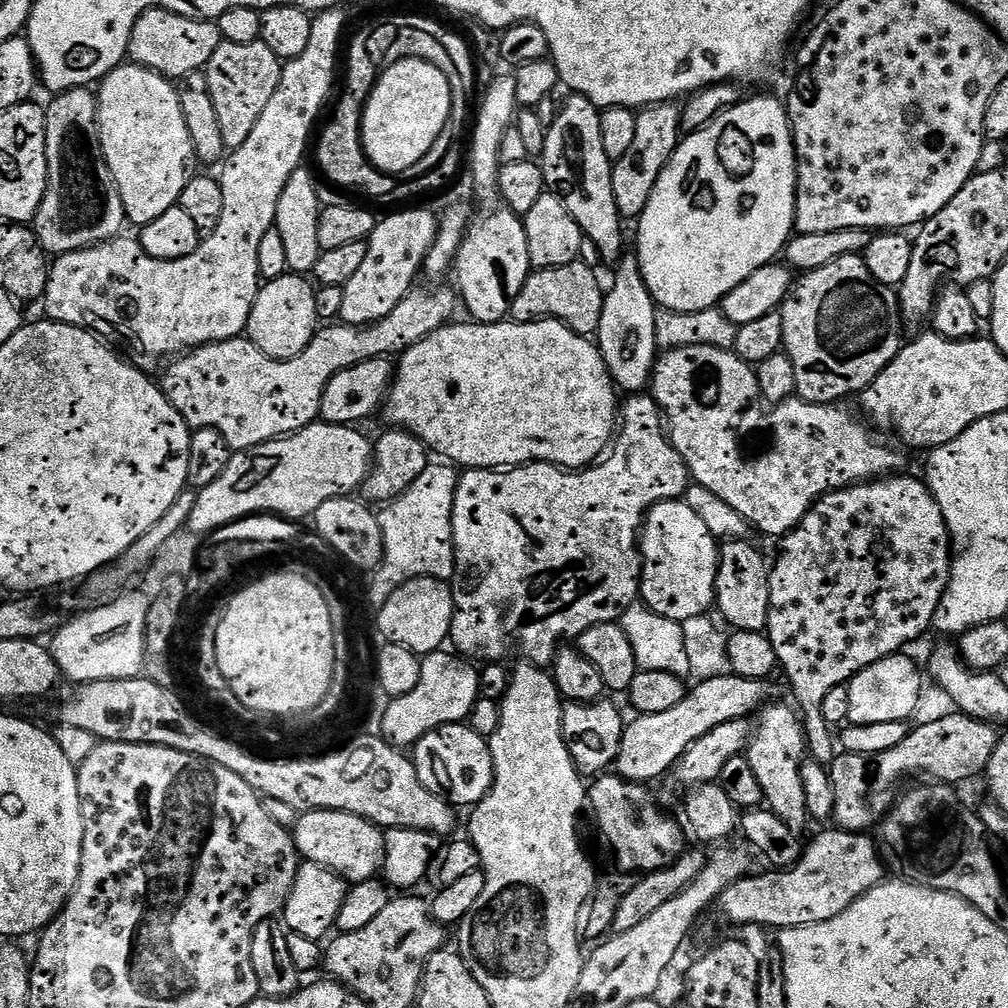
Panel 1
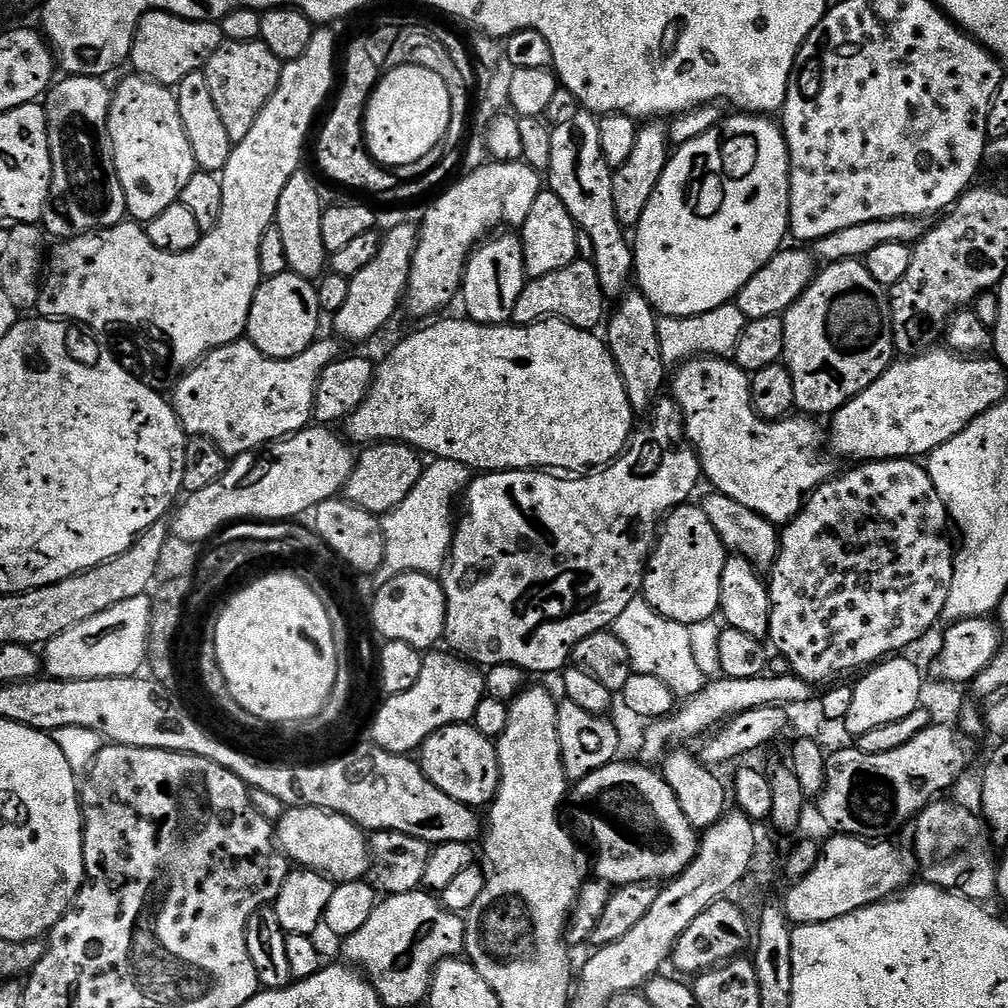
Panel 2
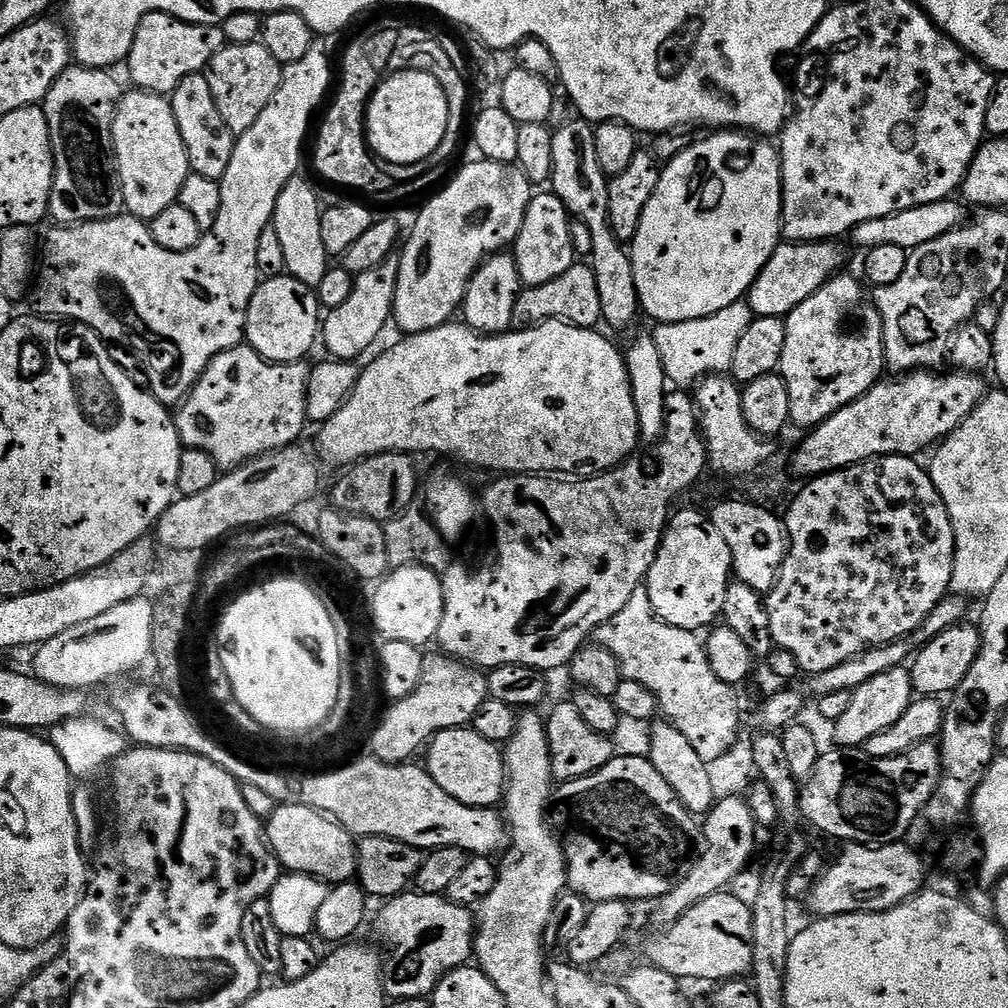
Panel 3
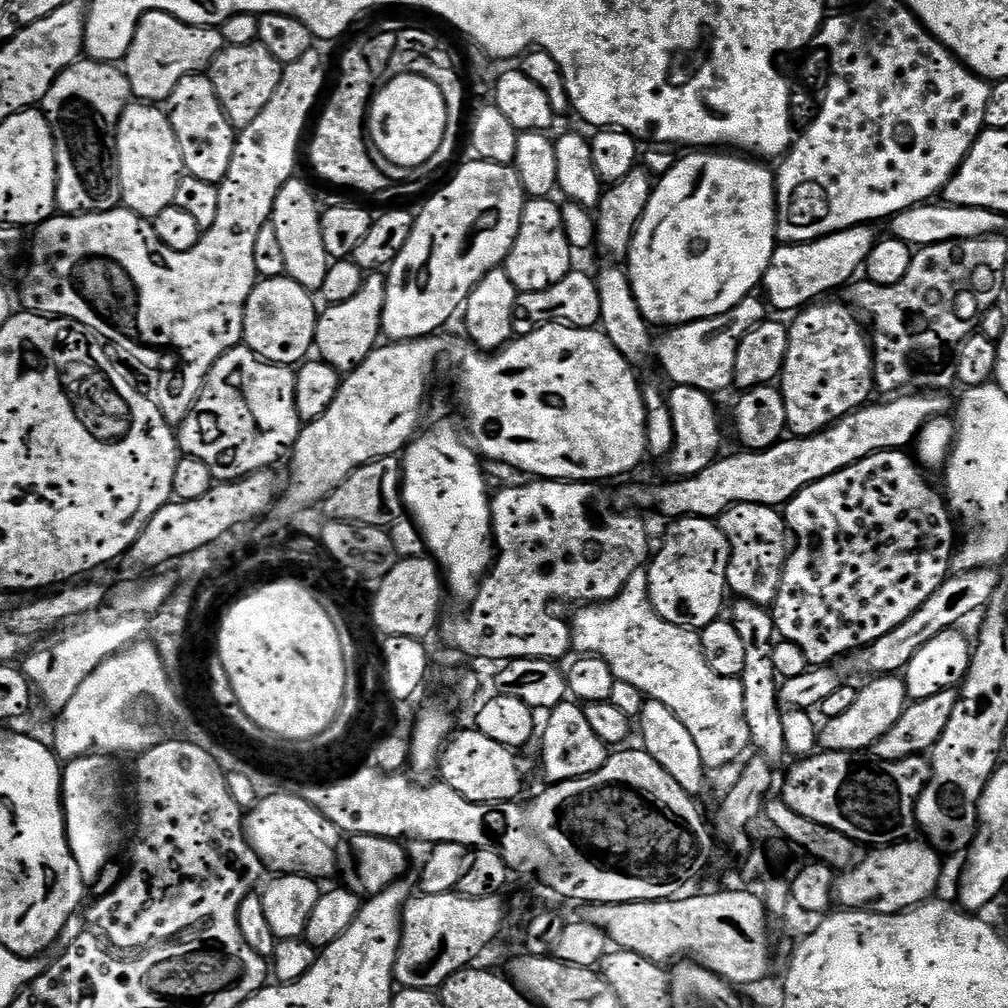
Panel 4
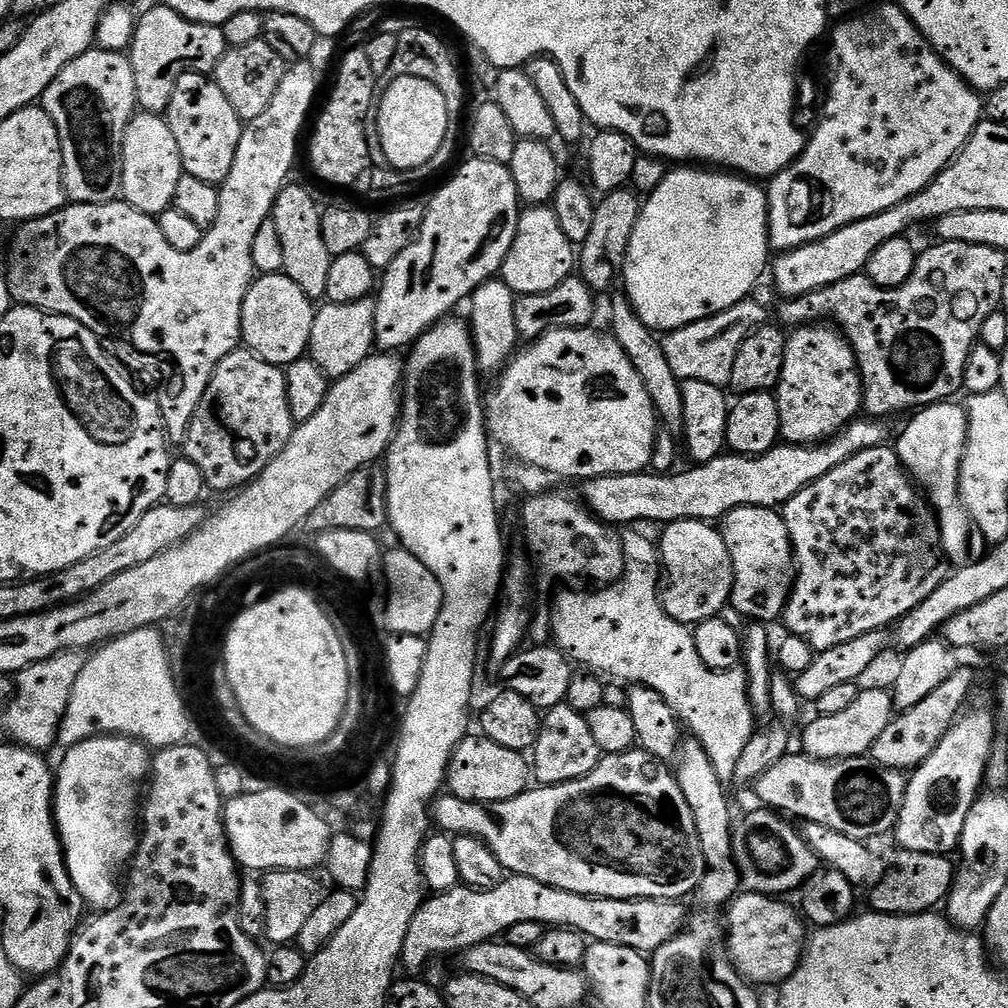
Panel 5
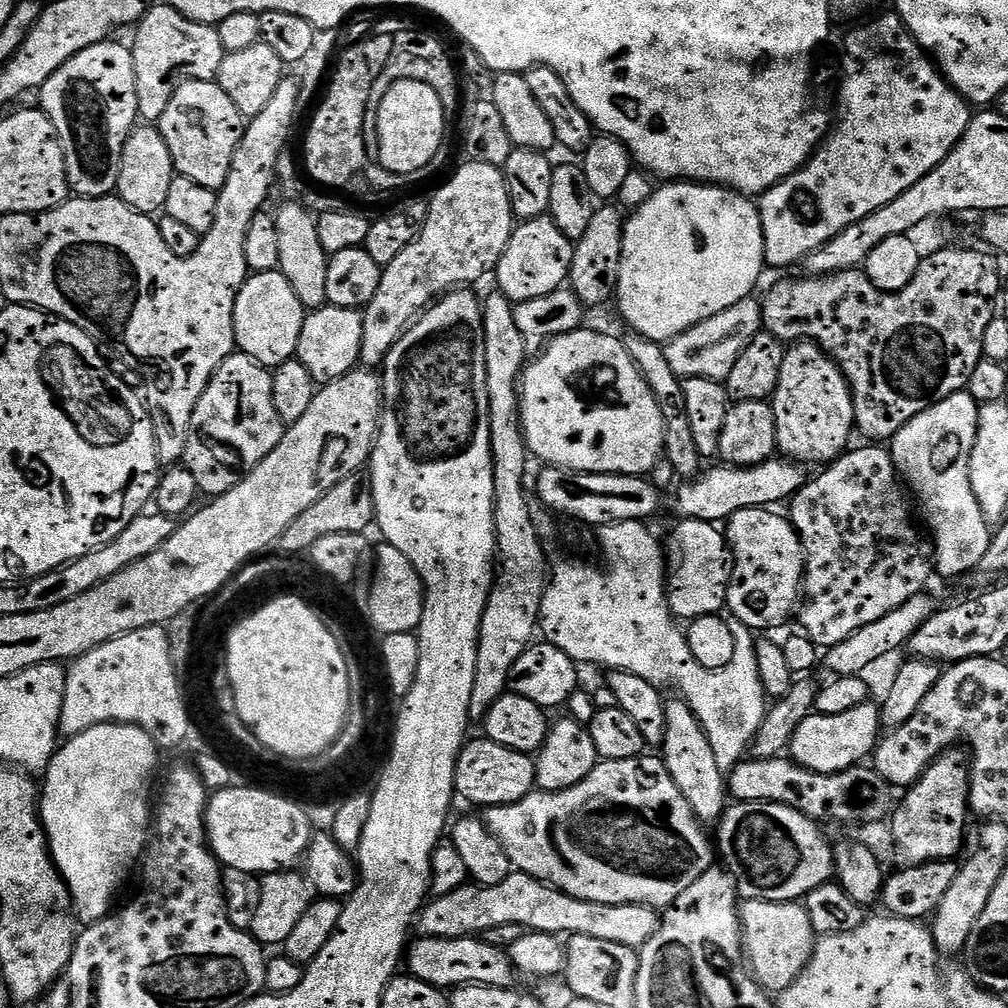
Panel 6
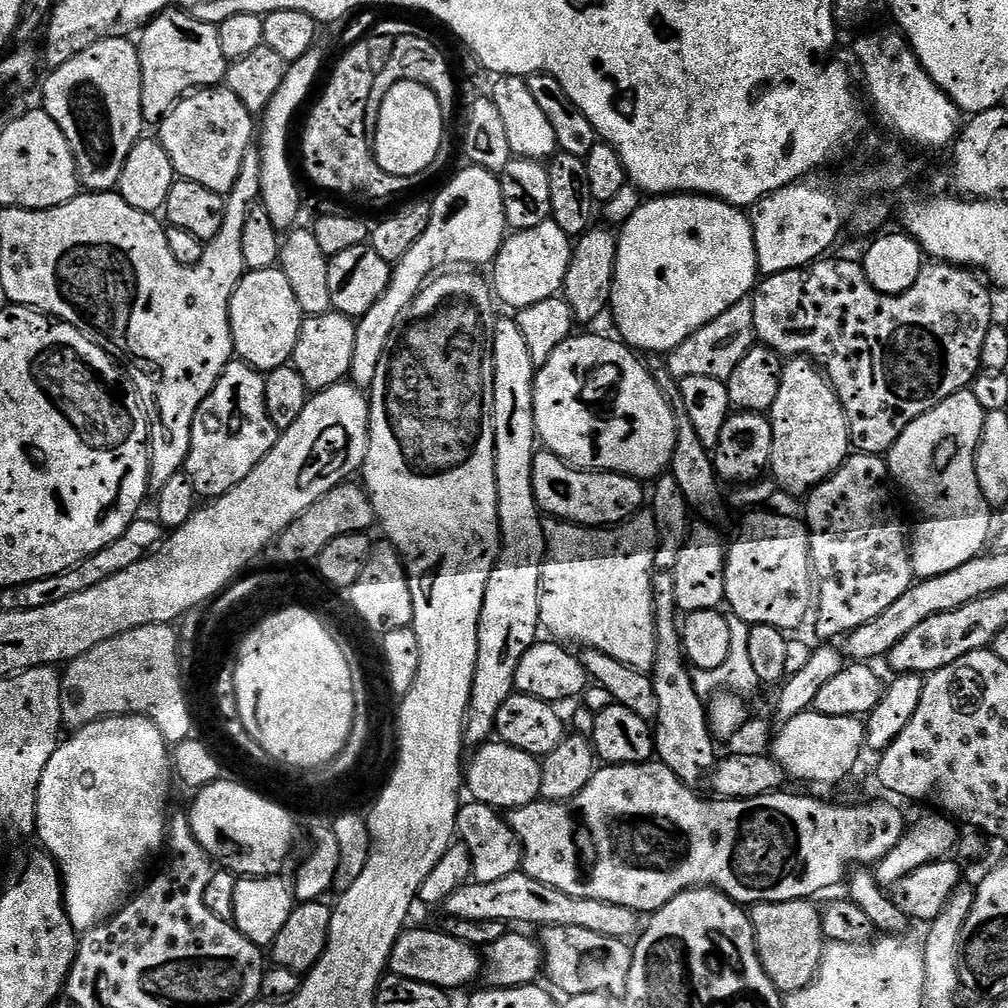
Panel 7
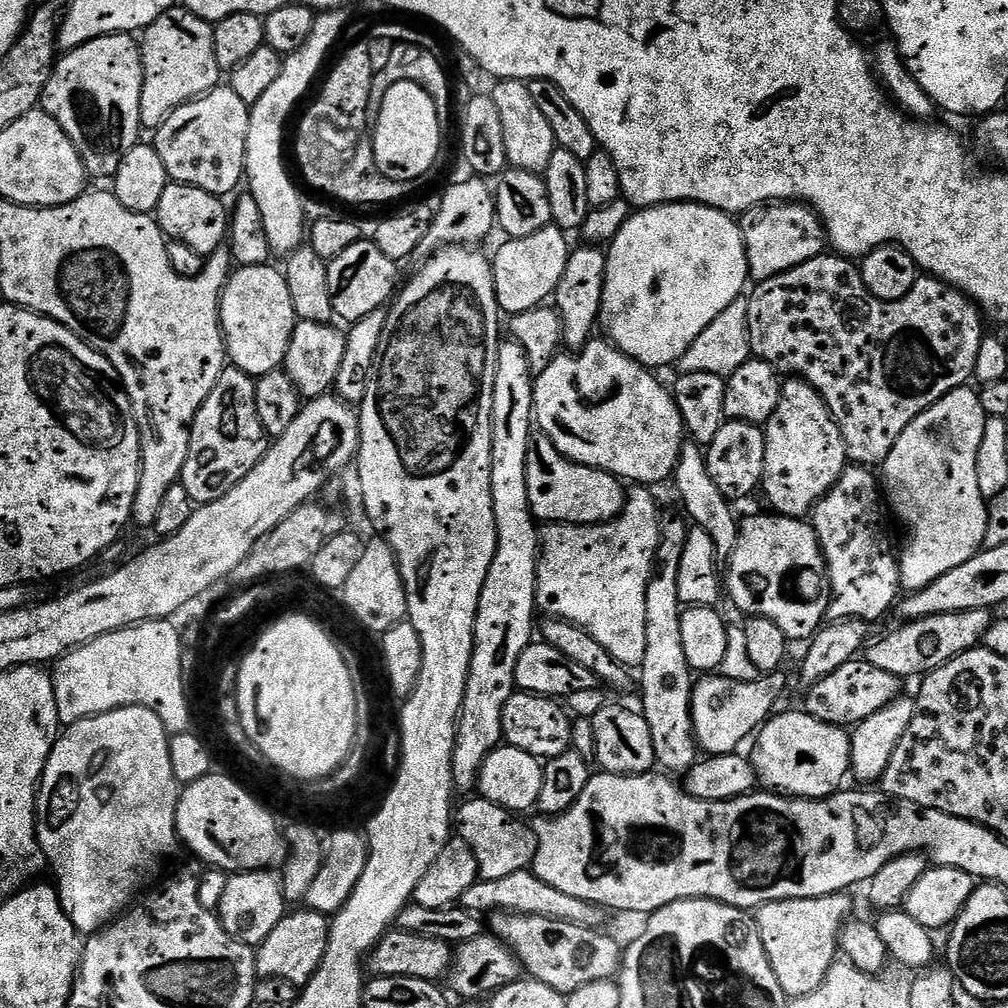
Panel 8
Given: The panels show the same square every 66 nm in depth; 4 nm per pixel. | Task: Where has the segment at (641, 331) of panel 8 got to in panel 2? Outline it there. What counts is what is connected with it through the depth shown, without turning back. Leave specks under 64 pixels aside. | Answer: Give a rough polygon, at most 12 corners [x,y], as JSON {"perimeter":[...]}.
{"perimeter":[[783,127],[679,145],[634,229],[660,316],[735,301],[789,235]]}

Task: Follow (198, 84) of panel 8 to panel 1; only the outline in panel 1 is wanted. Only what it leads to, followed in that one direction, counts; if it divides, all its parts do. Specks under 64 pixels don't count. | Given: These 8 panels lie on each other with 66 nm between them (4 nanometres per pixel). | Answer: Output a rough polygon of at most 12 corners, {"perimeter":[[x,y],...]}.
{"perimeter":[[145,8],[131,63],[178,82],[207,68],[219,23]]}

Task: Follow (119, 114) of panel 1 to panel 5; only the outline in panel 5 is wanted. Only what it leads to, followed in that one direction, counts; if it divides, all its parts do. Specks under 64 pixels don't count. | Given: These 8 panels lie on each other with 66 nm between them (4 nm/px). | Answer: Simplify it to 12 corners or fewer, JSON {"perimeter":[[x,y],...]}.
{"perimeter":[[163,115],[124,131],[122,200],[147,216],[173,207],[185,175]]}

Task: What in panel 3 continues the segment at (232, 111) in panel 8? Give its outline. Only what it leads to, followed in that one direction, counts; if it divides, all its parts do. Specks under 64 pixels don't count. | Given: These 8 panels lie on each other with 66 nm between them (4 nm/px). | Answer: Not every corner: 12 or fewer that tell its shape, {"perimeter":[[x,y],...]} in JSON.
{"perimeter":[[207,75],[170,99],[189,169],[220,181],[237,137]]}

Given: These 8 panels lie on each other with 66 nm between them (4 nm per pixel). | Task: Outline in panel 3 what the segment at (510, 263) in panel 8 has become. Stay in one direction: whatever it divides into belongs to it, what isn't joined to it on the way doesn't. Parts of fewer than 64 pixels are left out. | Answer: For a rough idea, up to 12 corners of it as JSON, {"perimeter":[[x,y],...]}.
{"perimeter":[[533,195],[514,255],[521,285],[554,282],[578,257],[568,207]]}

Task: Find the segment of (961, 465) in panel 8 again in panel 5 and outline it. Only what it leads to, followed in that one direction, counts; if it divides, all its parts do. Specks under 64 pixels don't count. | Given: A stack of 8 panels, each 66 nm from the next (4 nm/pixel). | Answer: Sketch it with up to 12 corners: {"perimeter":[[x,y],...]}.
{"perimeter":[[950,400],[910,419],[894,447],[926,490],[951,567],[970,564],[960,502],[968,413]]}

